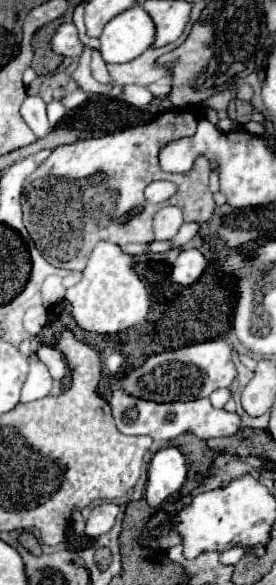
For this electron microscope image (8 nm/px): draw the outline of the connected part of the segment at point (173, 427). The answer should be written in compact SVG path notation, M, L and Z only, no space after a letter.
M115 391L109 401L109 407L115 425L123 435L149 435L151 439L161 439L167 443L183 433L193 433L199 439L229 437L237 433L241 421L235 413L227 413L225 409L215 409L209 399L197 399L187 403L153 403L153 401L135 399L125 391Z

